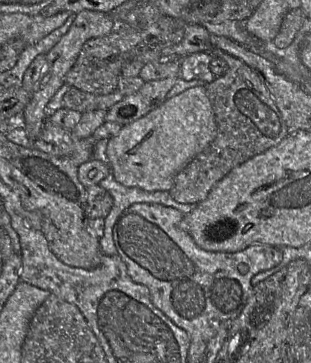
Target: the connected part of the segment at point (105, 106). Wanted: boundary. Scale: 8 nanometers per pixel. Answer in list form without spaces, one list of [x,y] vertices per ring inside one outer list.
[[[70,86],[63,97],[62,107],[84,114],[95,110],[108,110],[123,97],[118,90],[109,94],[93,94]]]

